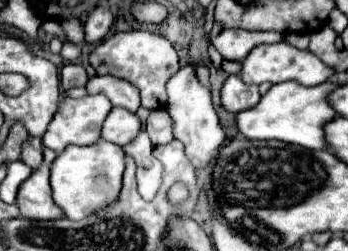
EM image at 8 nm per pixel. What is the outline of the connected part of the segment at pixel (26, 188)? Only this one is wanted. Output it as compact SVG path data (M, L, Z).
M43 164L37 168L19 188L17 206L21 216L27 220L59 220L63 218L61 208L51 198L49 168Z

